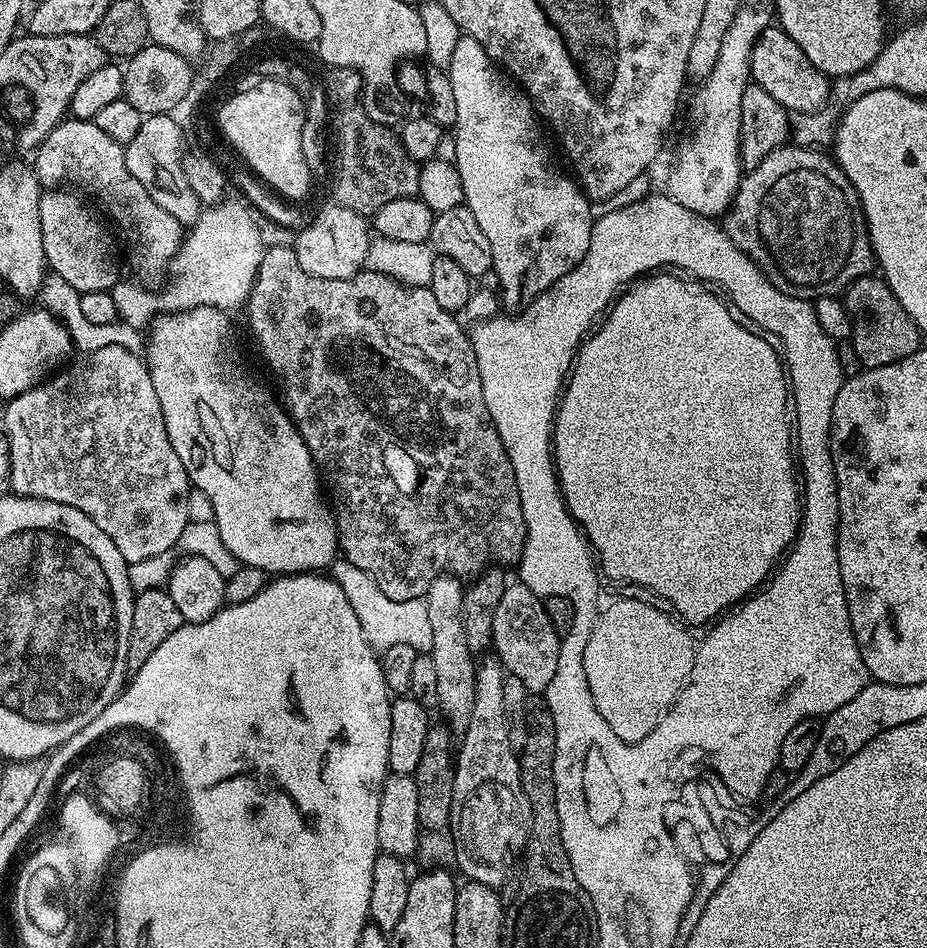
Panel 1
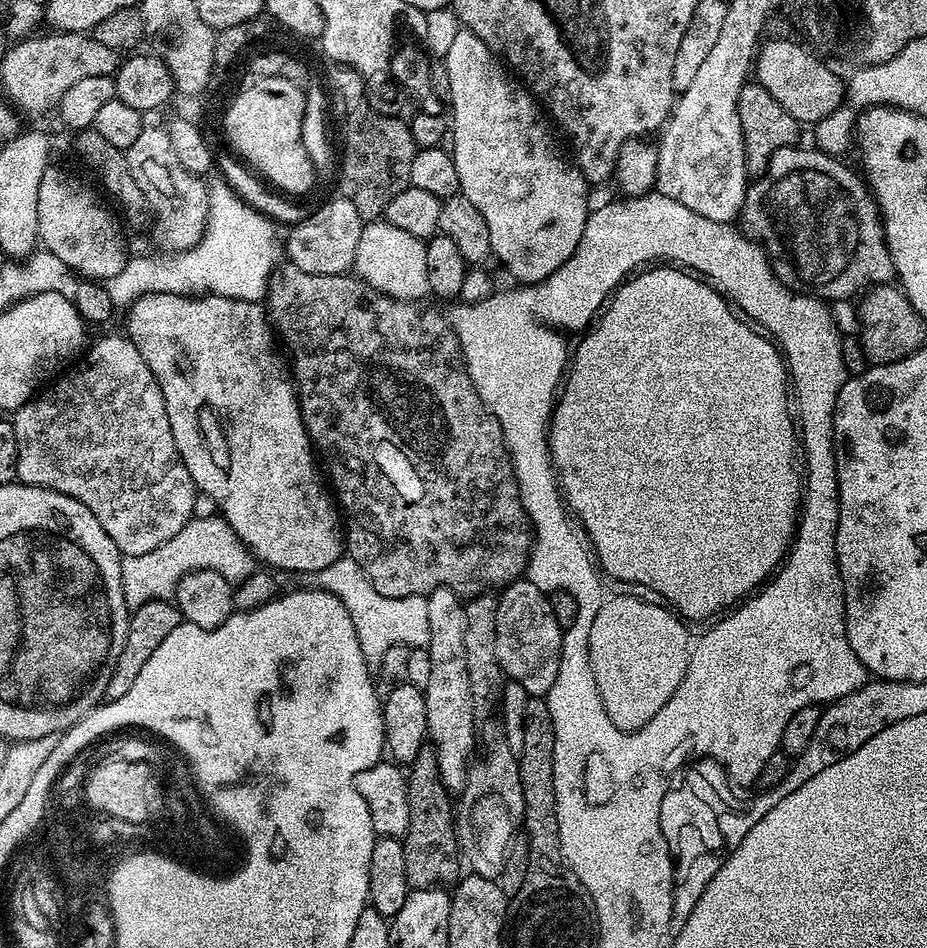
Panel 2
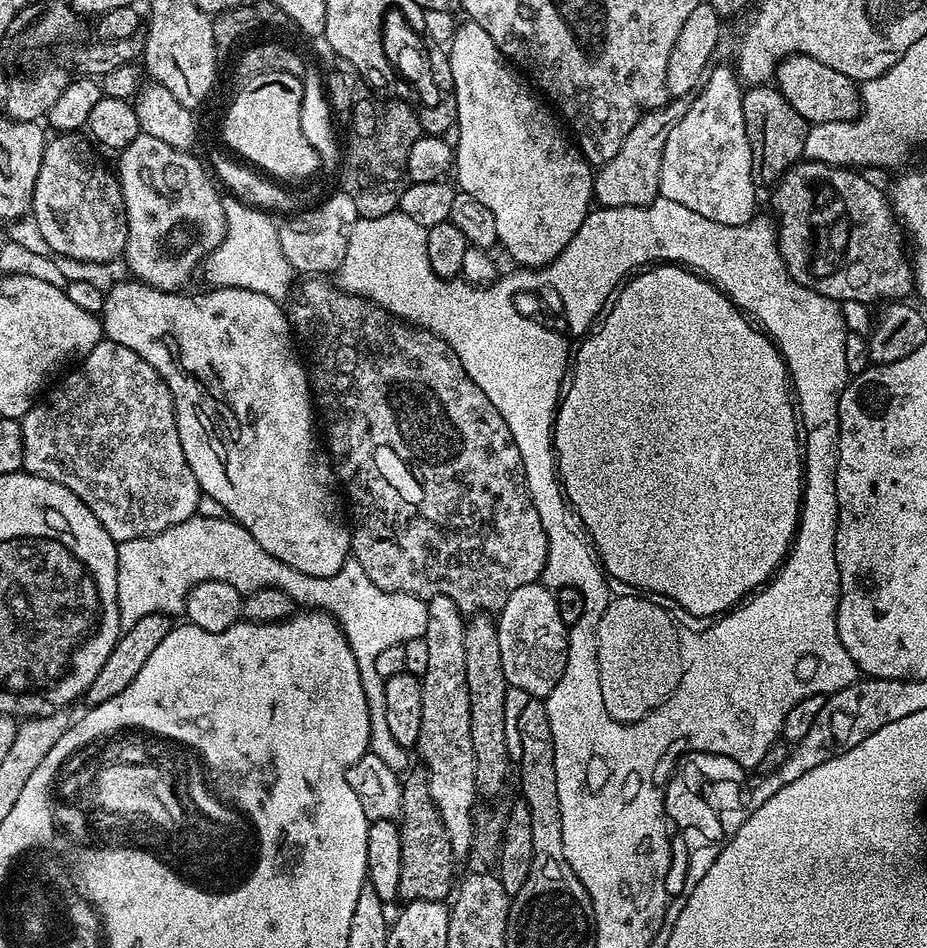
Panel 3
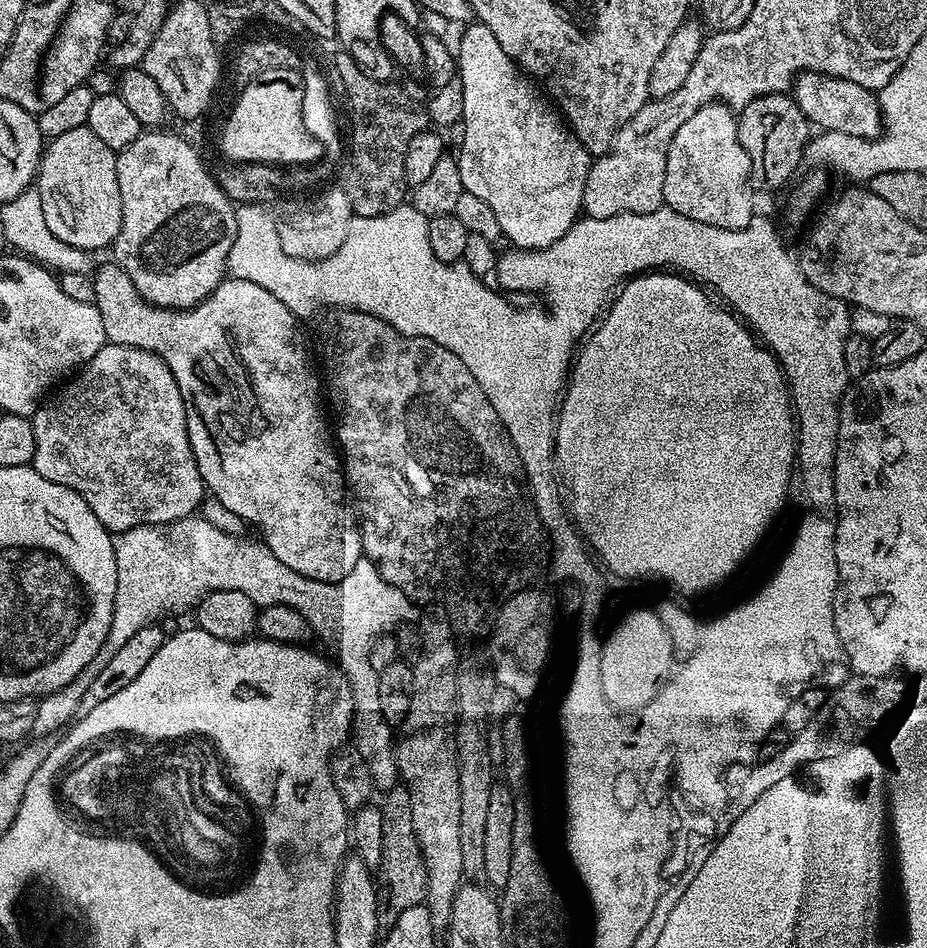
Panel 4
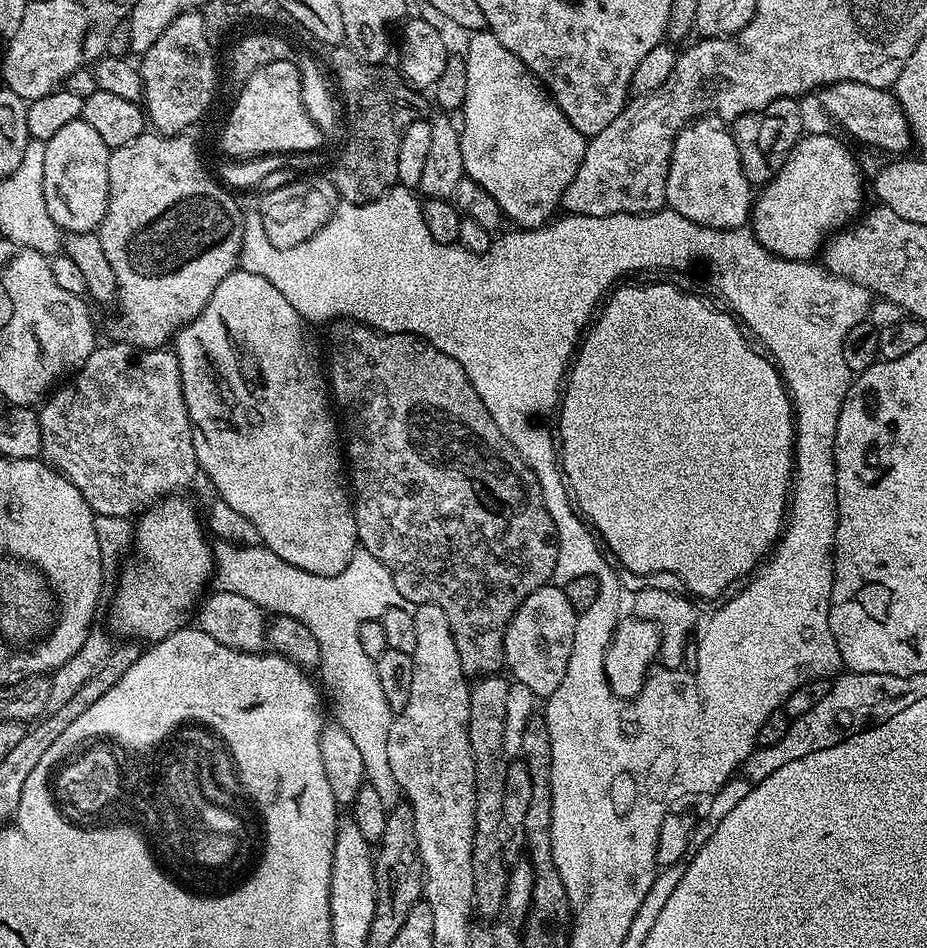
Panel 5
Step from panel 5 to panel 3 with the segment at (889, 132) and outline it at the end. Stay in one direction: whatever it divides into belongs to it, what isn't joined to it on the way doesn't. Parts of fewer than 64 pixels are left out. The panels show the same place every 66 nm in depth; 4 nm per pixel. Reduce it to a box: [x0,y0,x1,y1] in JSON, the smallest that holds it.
[774,56,862,125]

